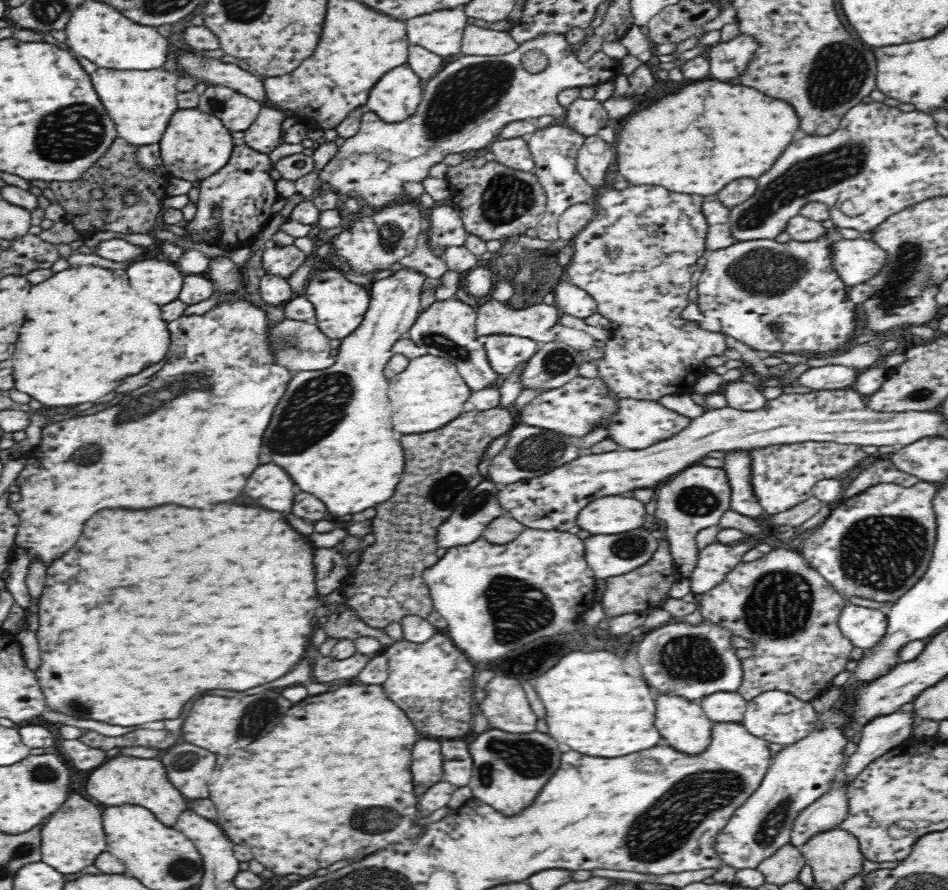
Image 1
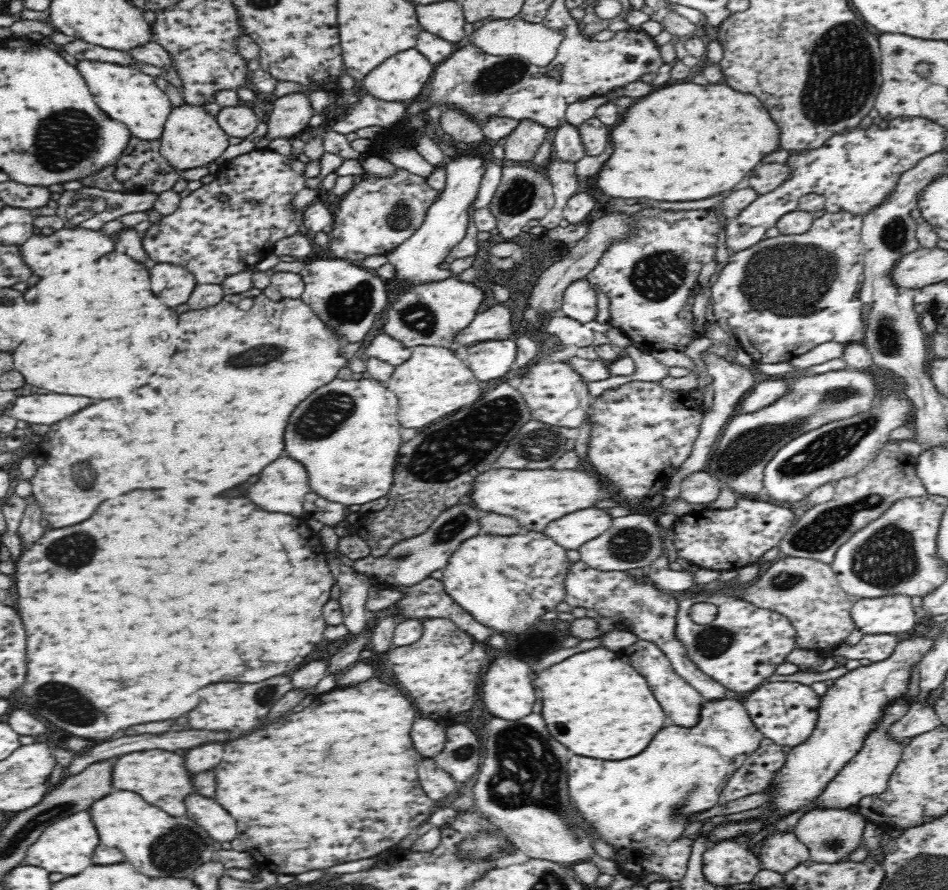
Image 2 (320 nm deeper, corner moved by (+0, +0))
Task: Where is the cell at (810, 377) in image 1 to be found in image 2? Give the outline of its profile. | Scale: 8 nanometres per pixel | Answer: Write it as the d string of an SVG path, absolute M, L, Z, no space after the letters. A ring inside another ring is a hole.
M779 378L778 380L765 380L758 383L756 388L751 389L739 402L737 411L748 414L768 406L774 400L780 398L782 394L786 394L788 381Z

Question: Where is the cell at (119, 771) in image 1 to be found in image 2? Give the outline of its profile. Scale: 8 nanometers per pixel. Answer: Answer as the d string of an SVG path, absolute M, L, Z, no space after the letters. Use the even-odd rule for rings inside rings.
M146 750L118 758L114 764L112 784L118 790L138 792L146 802L174 816L187 814L185 798L190 792L194 792L190 772L186 770L186 758L170 750Z

